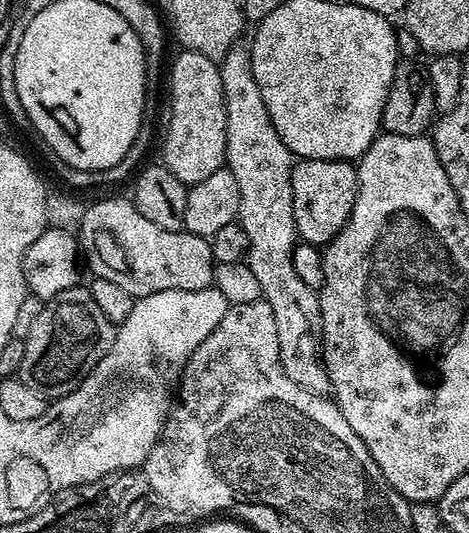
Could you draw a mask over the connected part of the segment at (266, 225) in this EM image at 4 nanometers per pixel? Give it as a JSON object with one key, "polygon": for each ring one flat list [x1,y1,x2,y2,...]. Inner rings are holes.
{"polygon":[[233,46,219,65,227,116,225,166,239,184,237,217,249,241,244,261,249,263,251,272,255,272,255,280,259,280,263,301,271,304,271,312,275,312,275,336,279,340,283,372,287,372,299,388,325,396,333,385,321,360,321,299,314,287,299,280,293,263,293,249,299,244,291,192,295,155,283,144,279,132,275,132,275,124,271,124,267,104,263,104,263,92,259,92,259,84,255,84,250,47]]}

